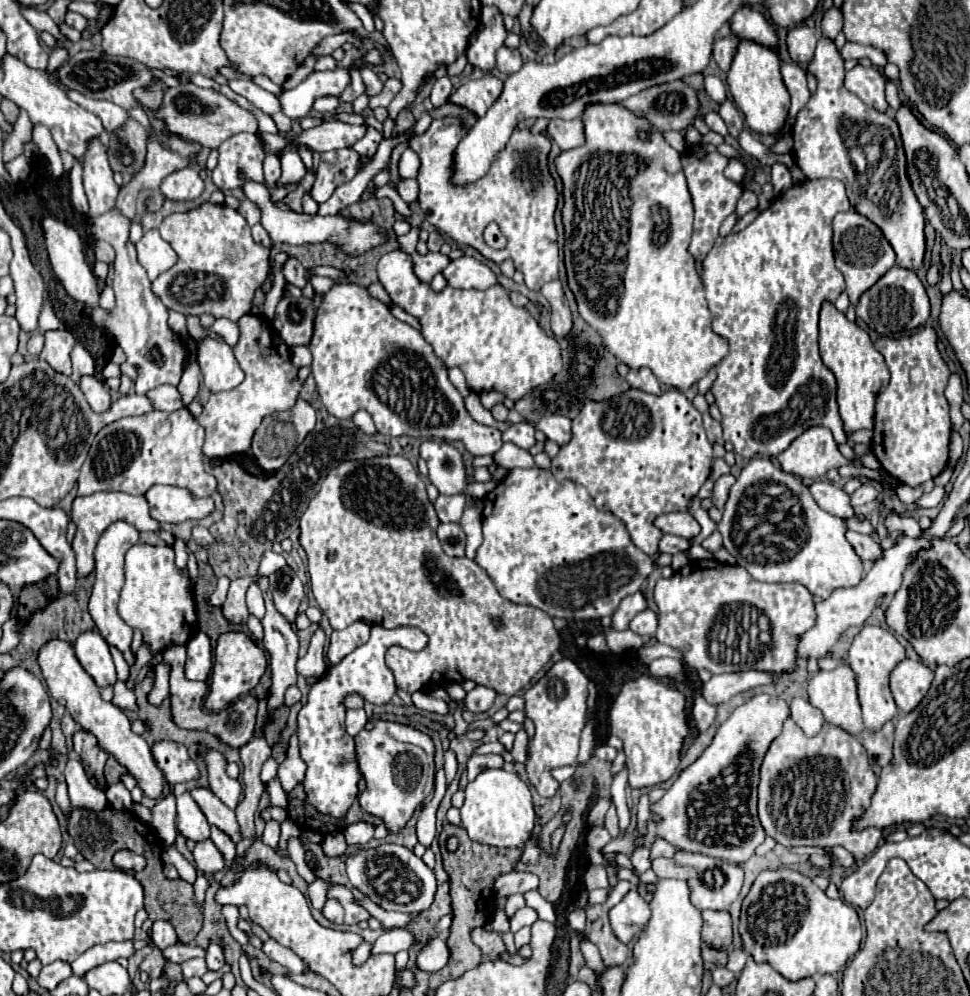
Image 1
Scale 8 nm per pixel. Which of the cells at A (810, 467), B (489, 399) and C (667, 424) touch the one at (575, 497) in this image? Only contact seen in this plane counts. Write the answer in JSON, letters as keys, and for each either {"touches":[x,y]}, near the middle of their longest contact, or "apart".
{"A":"apart","B":"apart","C":{"touches":[604,510]}}

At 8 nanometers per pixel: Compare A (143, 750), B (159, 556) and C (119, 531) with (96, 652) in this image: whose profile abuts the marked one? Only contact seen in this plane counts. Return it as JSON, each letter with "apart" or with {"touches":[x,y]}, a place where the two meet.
{"A":{"touches":[84,669]},"B":"apart","C":{"touches":[103,638]}}

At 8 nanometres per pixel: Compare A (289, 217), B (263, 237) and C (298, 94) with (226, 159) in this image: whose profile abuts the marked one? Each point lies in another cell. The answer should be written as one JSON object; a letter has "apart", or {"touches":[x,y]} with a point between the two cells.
{"A":{"touches":[251,179]},"B":"apart","C":"apart"}

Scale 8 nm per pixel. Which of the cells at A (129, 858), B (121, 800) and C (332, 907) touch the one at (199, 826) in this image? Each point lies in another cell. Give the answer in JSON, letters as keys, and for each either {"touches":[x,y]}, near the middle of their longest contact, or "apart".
{"A":"apart","B":"apart","C":"apart"}

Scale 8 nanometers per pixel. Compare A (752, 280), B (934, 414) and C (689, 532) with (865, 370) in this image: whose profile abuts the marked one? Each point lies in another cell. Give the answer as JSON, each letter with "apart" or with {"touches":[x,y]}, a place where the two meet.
{"A":{"touches":[828,366]},"B":{"touches":[887,382]},"C":"apart"}

